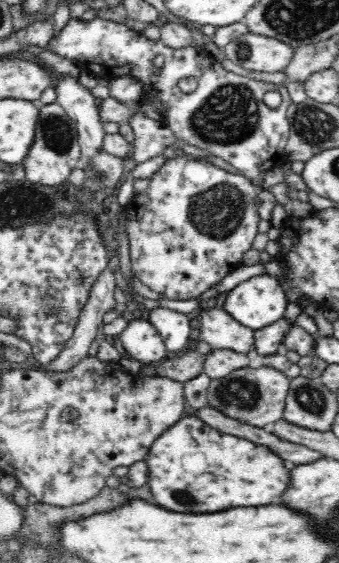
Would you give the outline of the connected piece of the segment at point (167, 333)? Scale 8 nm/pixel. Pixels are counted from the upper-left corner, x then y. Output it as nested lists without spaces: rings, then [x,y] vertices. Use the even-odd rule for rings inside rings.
[[[156,308],[150,312],[148,320],[154,323],[154,327],[162,335],[165,347],[170,352],[178,352],[184,346],[192,347],[192,326],[186,313],[180,313],[166,308]]]

